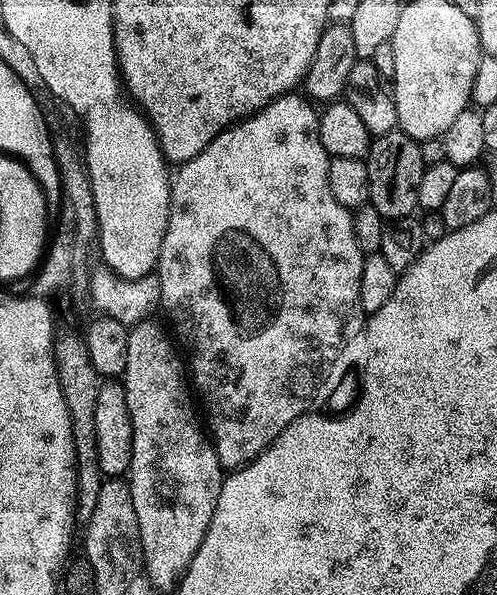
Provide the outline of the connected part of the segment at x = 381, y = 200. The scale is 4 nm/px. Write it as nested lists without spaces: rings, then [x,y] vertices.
[[[400,129],[378,135],[370,142],[365,164],[369,182],[369,203],[373,208],[386,221],[410,218],[418,210],[419,180],[423,178],[426,168],[420,142]]]

